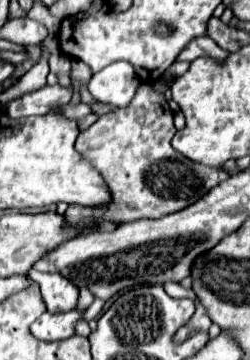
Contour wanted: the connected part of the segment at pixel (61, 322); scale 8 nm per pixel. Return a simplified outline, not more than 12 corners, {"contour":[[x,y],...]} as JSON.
{"contour":[[97,299],[85,309],[43,313],[31,333],[37,339],[57,341],[75,333],[79,319],[95,319],[105,301]]}

